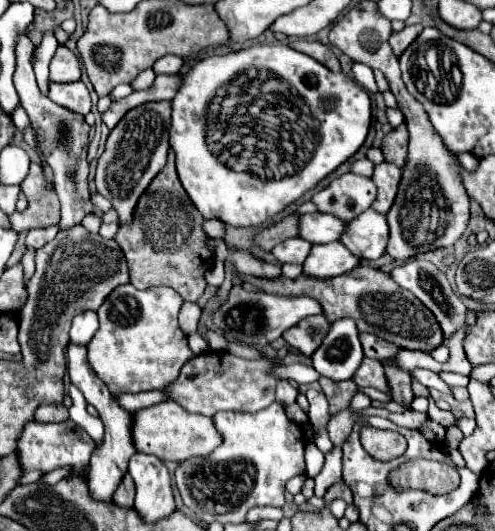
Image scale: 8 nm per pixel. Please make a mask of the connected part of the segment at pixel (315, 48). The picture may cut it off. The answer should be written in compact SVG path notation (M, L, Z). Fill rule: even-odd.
M299 39L299 41L293 41L289 43L289 47L293 47L295 51L301 51L313 59L317 59L319 63L323 63L325 67L333 69L333 71L339 71L339 59L337 55L331 51L331 47L319 43L319 41L307 41L307 39Z

